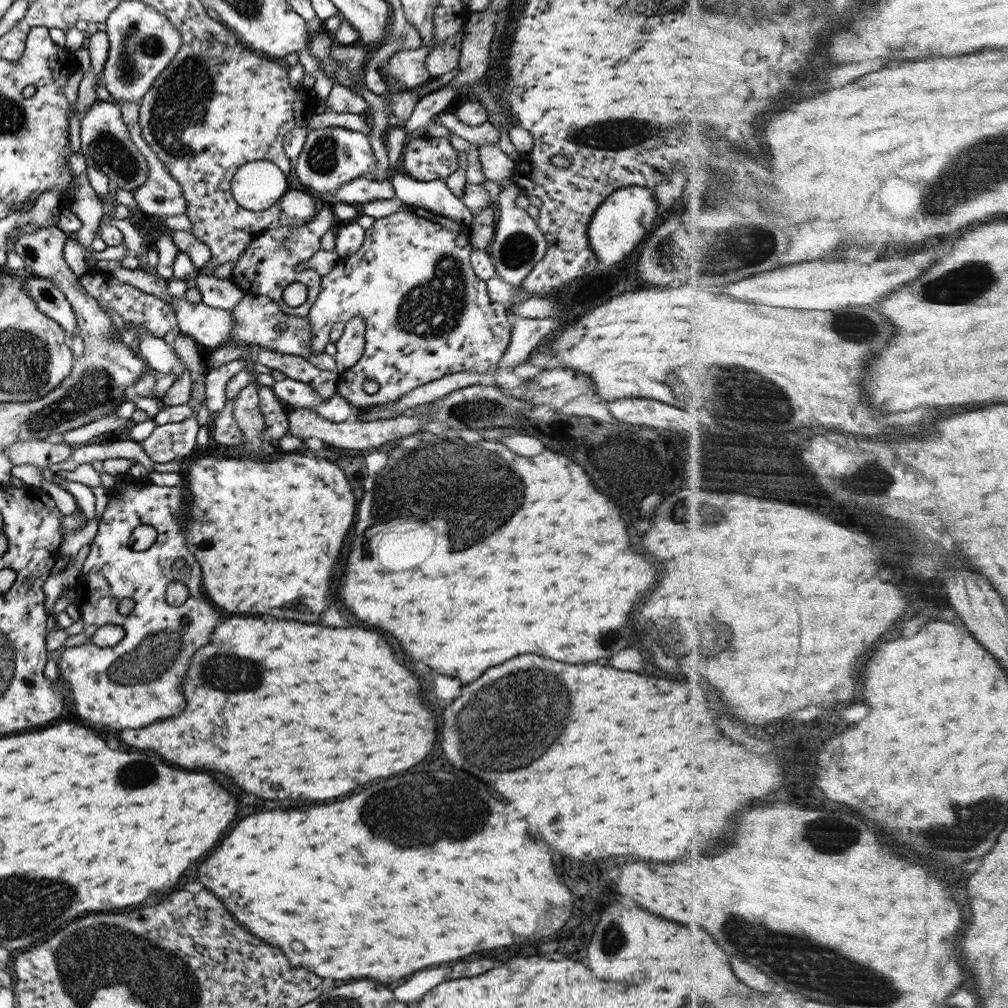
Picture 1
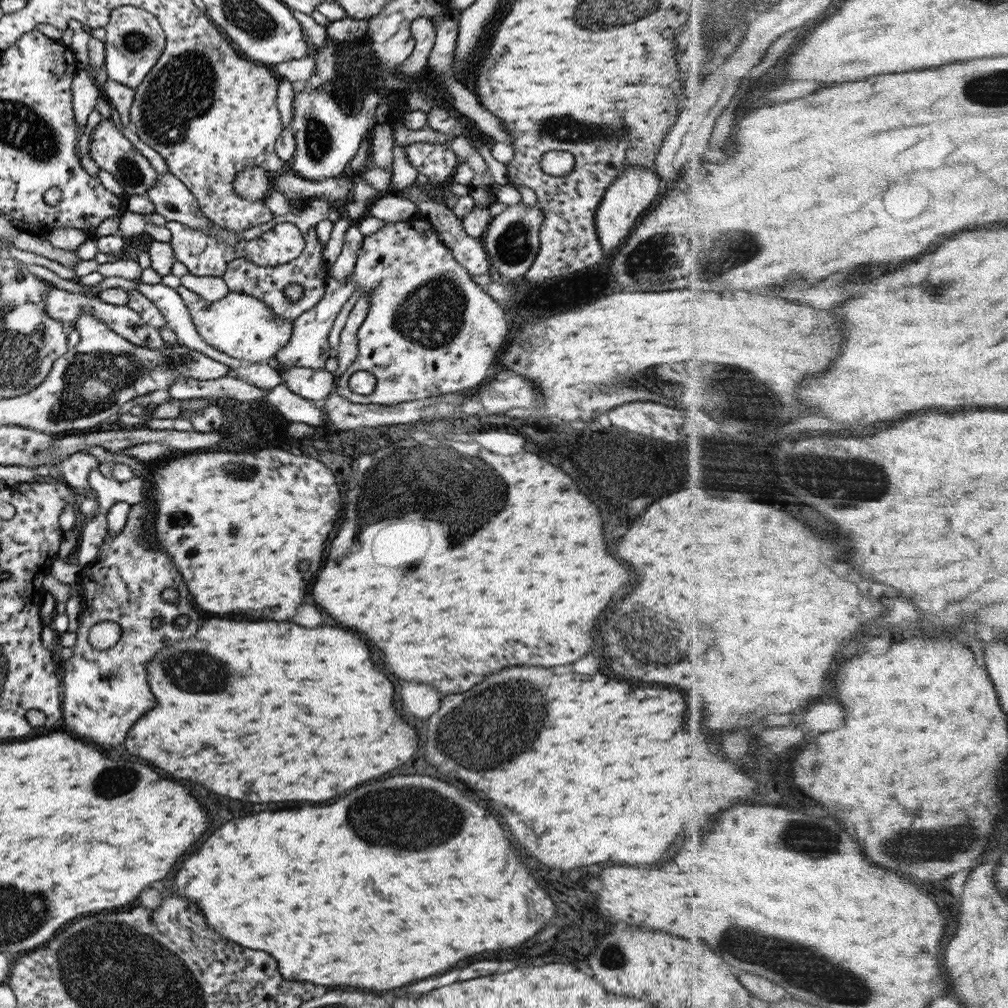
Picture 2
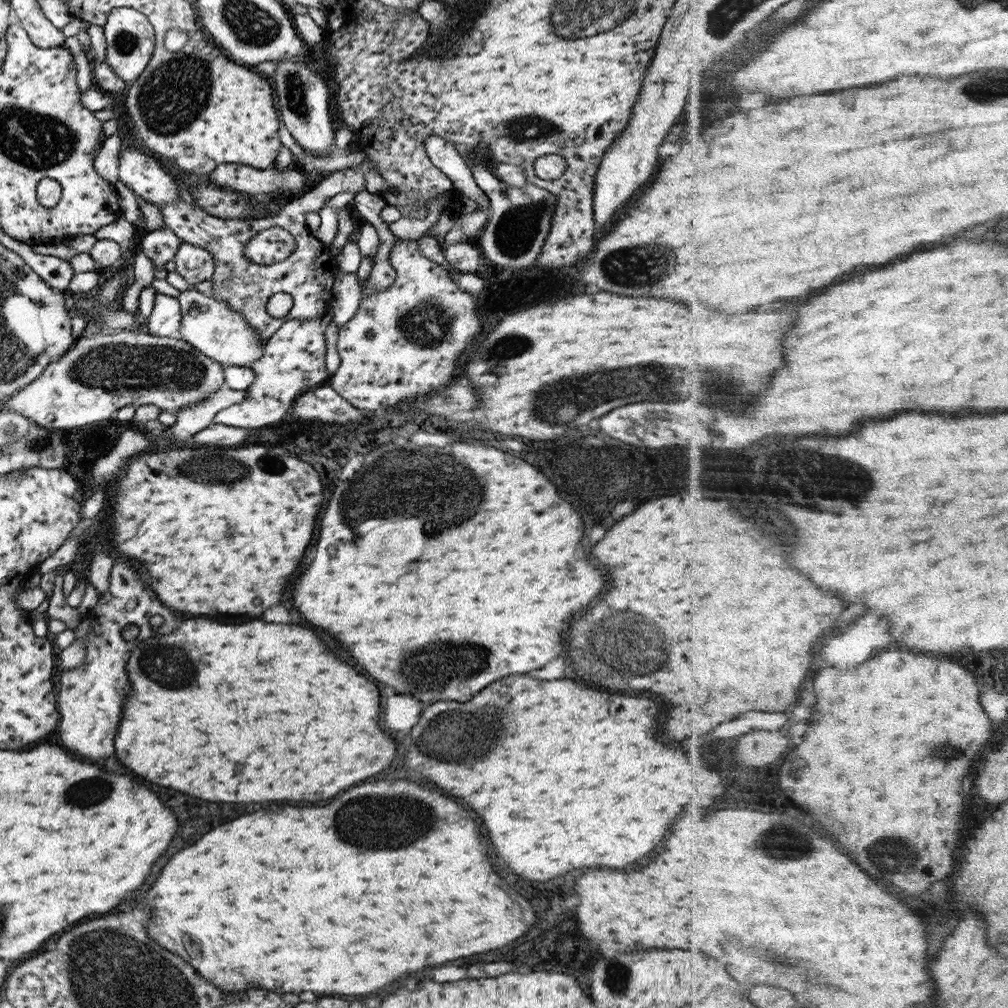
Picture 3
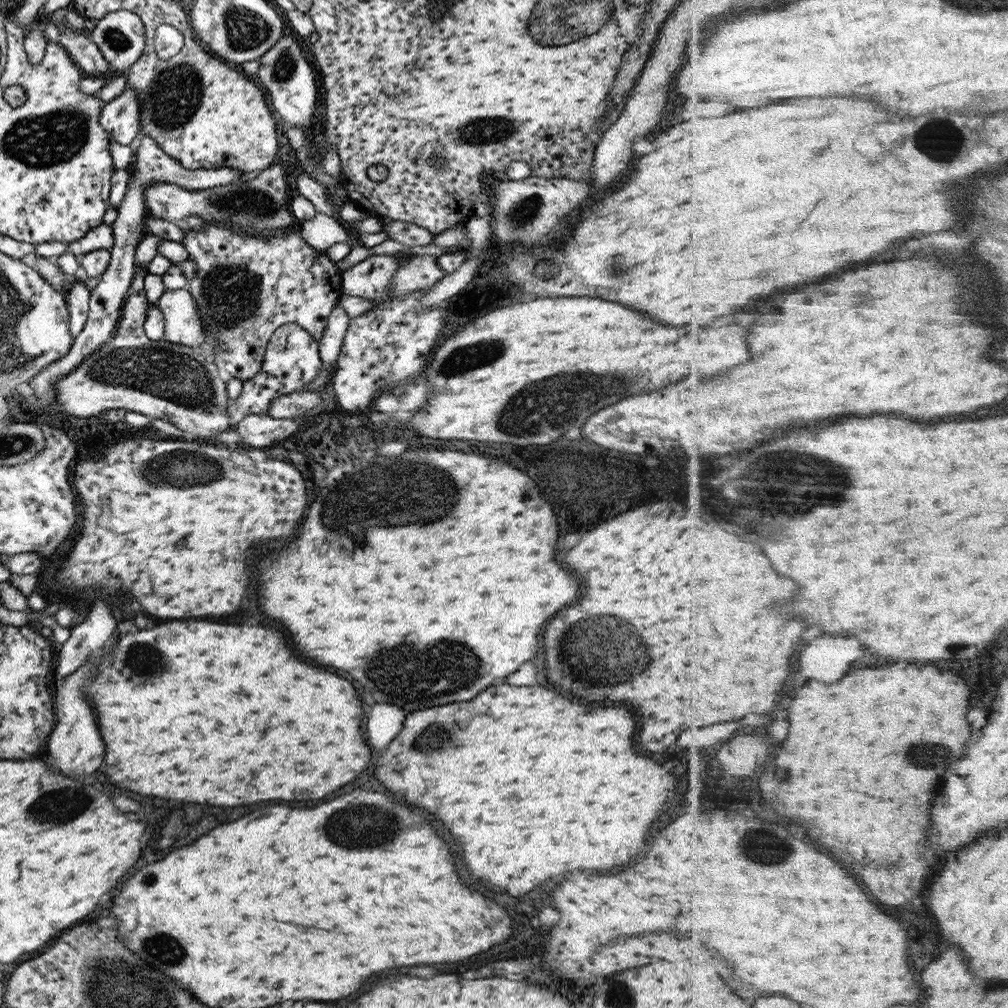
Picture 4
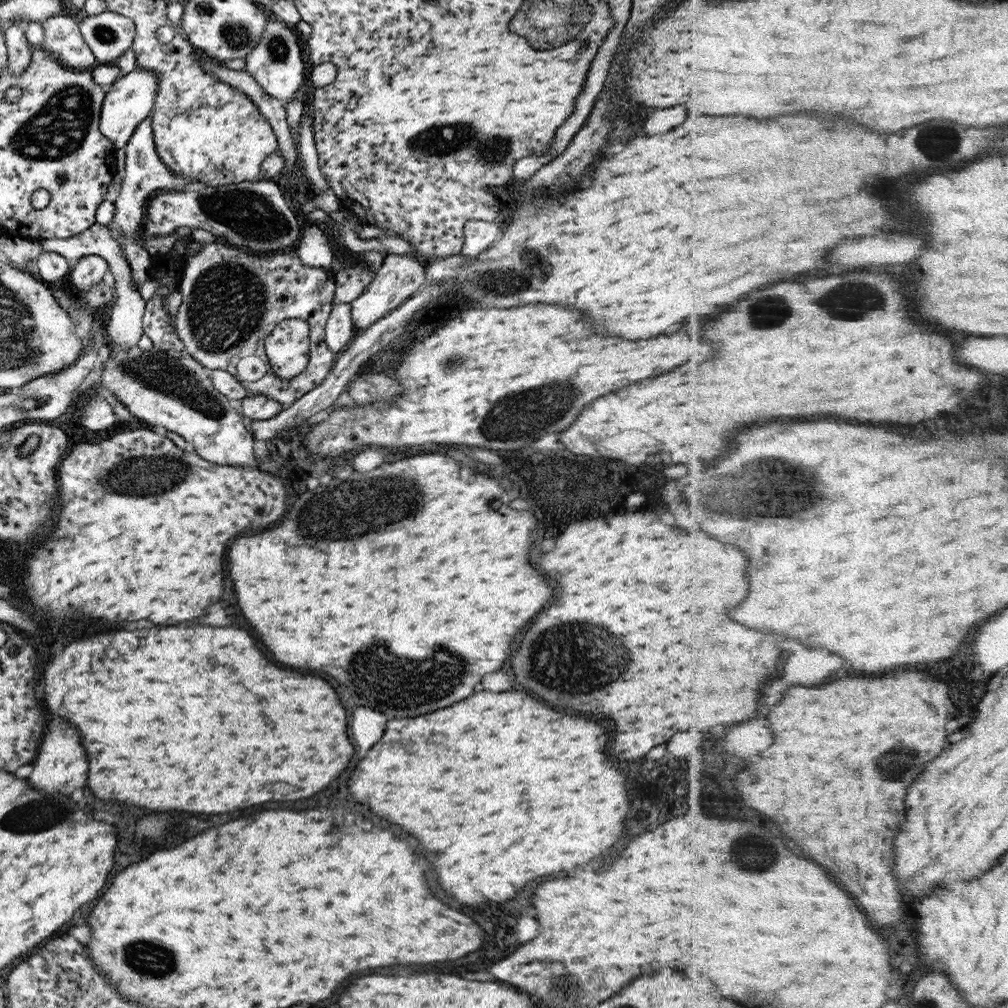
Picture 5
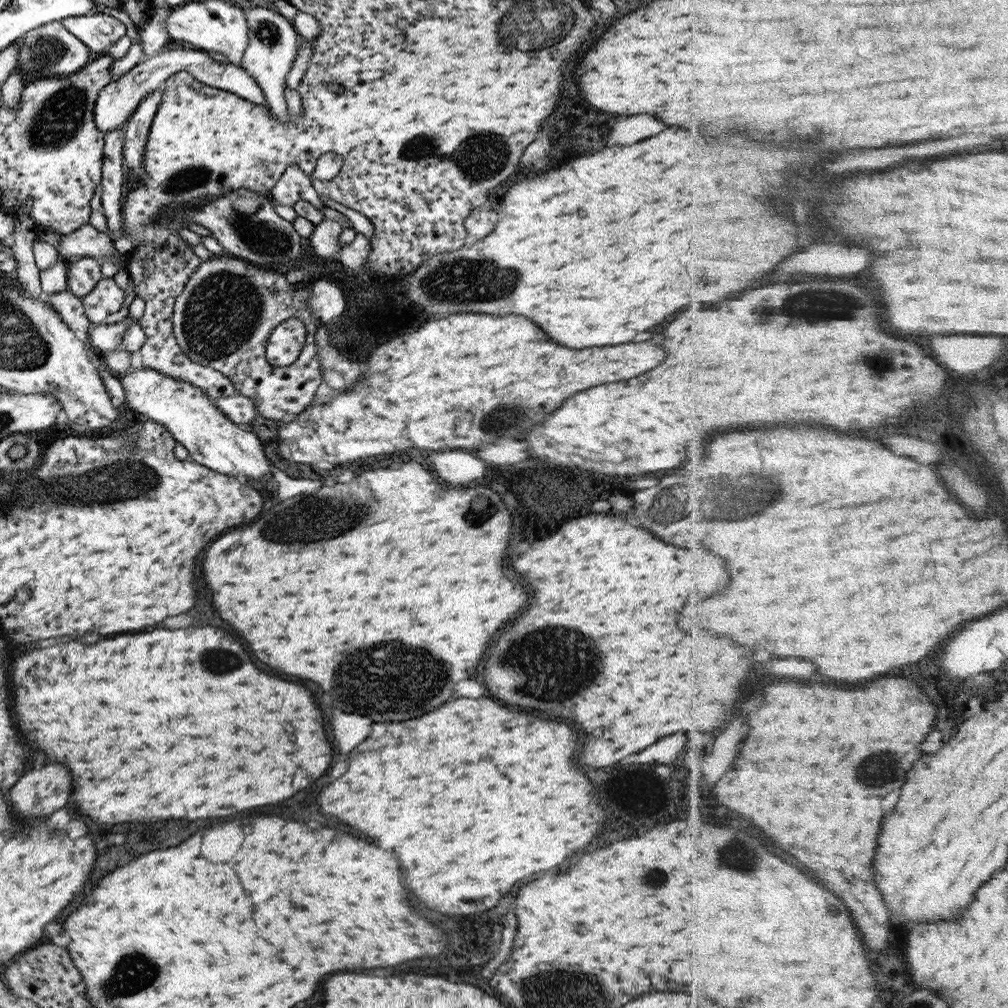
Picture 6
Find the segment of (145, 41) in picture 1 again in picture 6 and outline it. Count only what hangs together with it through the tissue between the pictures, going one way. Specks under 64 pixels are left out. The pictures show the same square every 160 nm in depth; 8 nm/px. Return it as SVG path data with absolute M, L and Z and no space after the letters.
M104 13L87 16L72 16L60 20L73 36L76 36L93 56L101 56L125 34L121 21Z

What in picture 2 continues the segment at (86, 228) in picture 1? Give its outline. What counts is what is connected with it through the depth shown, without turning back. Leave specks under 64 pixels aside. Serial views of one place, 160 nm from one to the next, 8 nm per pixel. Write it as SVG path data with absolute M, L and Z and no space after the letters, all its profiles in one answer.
M76 70L71 80L72 113L81 131L86 125L87 114L94 110L97 99L103 95L85 70Z

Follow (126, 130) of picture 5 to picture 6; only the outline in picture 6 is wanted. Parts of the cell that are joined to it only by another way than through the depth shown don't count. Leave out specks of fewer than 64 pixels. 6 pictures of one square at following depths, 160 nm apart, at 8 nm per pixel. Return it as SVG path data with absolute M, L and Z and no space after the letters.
M190 47L172 50L162 49L161 52L155 53L153 56L139 60L137 65L125 72L115 82L101 88L93 109L93 123L95 123L97 130L103 133L115 130L122 124L124 126L141 100L155 89L160 89L167 78L179 71L188 72L197 82L201 82L205 86L228 91L254 104L266 104L265 97L257 83L240 66L212 61L206 52L197 51Z

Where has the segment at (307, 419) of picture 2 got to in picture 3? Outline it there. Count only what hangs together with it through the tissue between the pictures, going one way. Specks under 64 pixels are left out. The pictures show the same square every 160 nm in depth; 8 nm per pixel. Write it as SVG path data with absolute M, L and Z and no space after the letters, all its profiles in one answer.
M219 388L200 401L179 407L175 412L176 421L168 429L161 431L160 439L185 442L209 425L216 412L239 404L244 398L246 398L246 390Z

